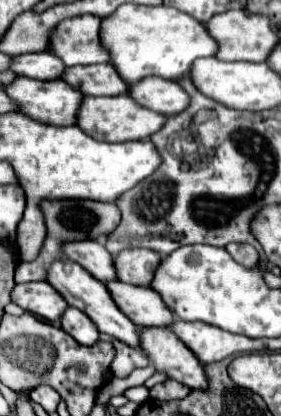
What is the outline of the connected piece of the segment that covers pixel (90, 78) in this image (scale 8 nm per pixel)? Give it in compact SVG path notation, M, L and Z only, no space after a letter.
M108 63L68 67L64 81L78 87L84 95L126 95L130 91L130 85Z

